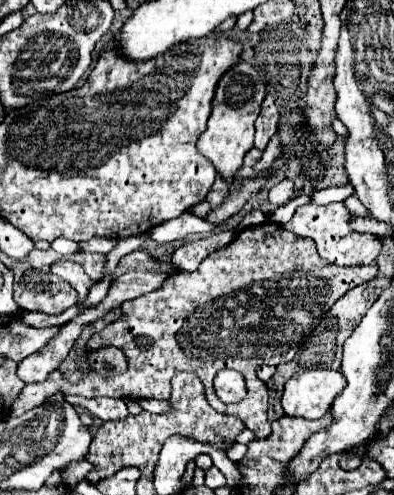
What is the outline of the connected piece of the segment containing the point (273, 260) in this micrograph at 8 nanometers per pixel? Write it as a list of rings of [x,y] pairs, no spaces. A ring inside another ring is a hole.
[[[265,222],[265,224],[259,224],[259,226],[251,226],[251,228],[245,228],[241,230],[231,244],[215,250],[213,254],[209,254],[205,260],[203,260],[203,268],[195,270],[195,272],[185,272],[185,270],[179,270],[179,272],[173,272],[173,276],[169,276],[169,280],[165,280],[165,284],[161,288],[157,288],[157,292],[149,292],[149,296],[139,296],[137,300],[127,300],[125,304],[119,306],[119,318],[109,322],[103,330],[91,334],[89,342],[87,342],[87,350],[95,350],[99,346],[117,346],[125,352],[127,356],[127,372],[121,374],[121,376],[101,376],[101,374],[95,374],[93,370],[89,370],[85,374],[85,378],[77,383],[77,394],[65,394],[65,395],[78,395],[85,398],[99,398],[99,397],[111,397],[111,398],[129,398],[129,400],[143,400],[143,398],[157,398],[157,400],[167,400],[169,394],[171,394],[171,378],[175,376],[175,372],[181,372],[181,370],[187,370],[187,372],[199,372],[201,376],[201,382],[205,386],[205,394],[207,398],[213,402],[213,408],[221,414],[231,414],[239,420],[243,420],[243,424],[257,436],[257,438],[265,438],[269,436],[271,432],[271,426],[267,422],[267,412],[269,408],[269,393],[266,384],[257,378],[255,370],[257,366],[261,364],[285,364],[287,360],[291,360],[291,348],[293,346],[301,346],[303,340],[315,330],[315,326],[319,324],[319,320],[325,316],[325,312],[353,286],[357,284],[363,284],[371,278],[377,276],[377,268],[375,266],[353,266],[353,268],[345,268],[345,266],[337,266],[337,264],[325,264],[321,258],[319,258],[319,252],[313,244],[313,240],[301,240],[301,236],[293,236],[293,232],[285,230],[281,224],[275,224],[275,222]],[[221,368],[233,368],[237,372],[241,372],[245,376],[245,382],[247,382],[247,396],[245,400],[241,400],[237,406],[225,406],[217,394],[215,394],[215,388],[213,388],[213,378],[217,374],[217,370]]]

